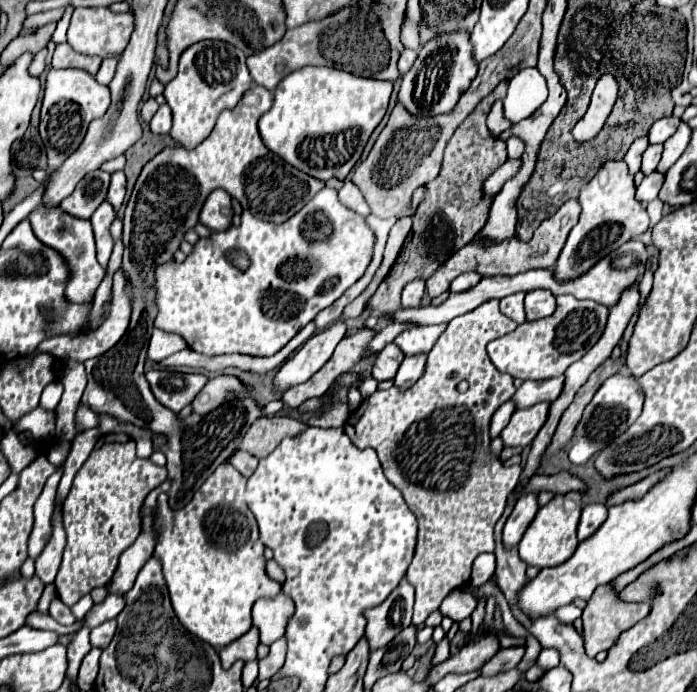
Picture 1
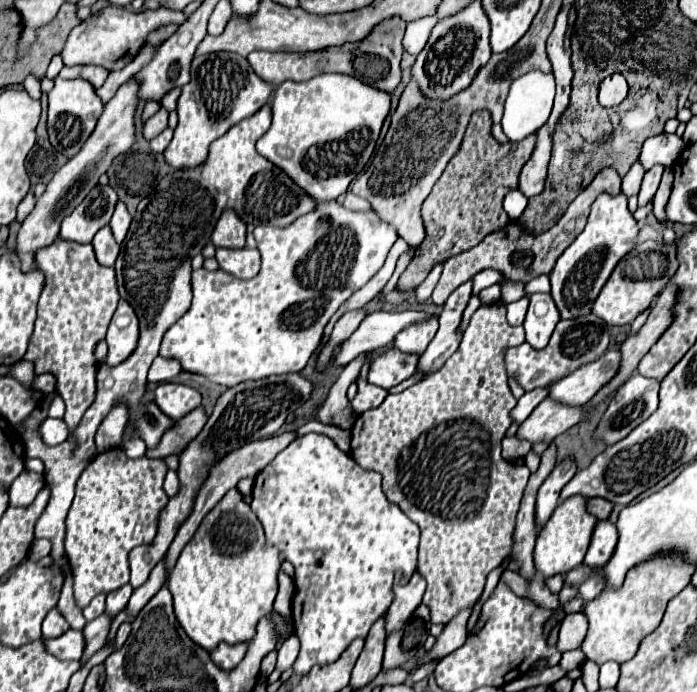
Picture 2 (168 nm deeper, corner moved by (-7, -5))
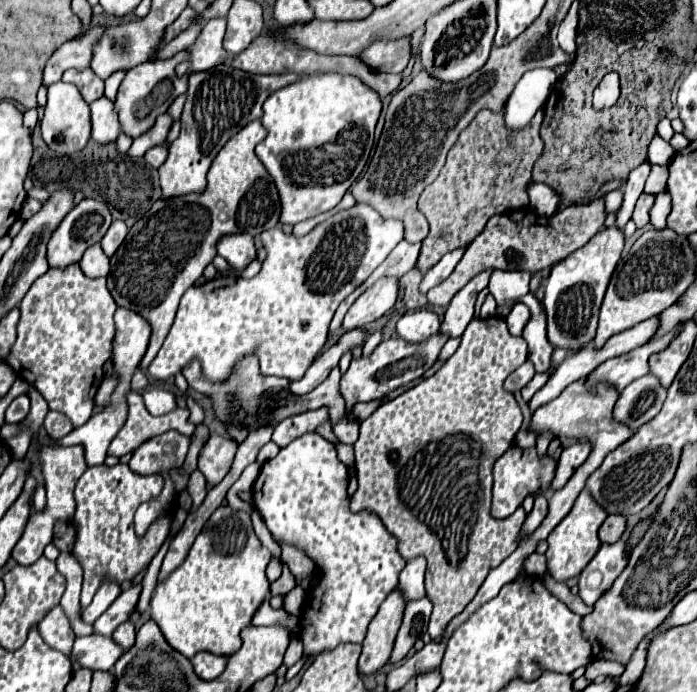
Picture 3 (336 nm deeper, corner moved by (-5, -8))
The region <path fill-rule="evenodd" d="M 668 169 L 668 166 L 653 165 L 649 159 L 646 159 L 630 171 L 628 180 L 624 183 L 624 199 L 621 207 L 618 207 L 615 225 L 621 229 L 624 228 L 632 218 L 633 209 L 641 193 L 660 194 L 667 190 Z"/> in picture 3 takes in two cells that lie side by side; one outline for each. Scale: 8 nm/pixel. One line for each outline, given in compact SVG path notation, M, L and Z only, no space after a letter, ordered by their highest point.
M649 159L642 160L633 170L630 171L628 180L624 183L624 199L621 207L618 207L615 225L623 229L628 220L632 218L633 209L638 198L644 192L643 187L651 172L652 162Z
M652 164L651 172L645 182L643 187L644 192L649 194L660 194L660 192L665 192L667 189L669 167Z

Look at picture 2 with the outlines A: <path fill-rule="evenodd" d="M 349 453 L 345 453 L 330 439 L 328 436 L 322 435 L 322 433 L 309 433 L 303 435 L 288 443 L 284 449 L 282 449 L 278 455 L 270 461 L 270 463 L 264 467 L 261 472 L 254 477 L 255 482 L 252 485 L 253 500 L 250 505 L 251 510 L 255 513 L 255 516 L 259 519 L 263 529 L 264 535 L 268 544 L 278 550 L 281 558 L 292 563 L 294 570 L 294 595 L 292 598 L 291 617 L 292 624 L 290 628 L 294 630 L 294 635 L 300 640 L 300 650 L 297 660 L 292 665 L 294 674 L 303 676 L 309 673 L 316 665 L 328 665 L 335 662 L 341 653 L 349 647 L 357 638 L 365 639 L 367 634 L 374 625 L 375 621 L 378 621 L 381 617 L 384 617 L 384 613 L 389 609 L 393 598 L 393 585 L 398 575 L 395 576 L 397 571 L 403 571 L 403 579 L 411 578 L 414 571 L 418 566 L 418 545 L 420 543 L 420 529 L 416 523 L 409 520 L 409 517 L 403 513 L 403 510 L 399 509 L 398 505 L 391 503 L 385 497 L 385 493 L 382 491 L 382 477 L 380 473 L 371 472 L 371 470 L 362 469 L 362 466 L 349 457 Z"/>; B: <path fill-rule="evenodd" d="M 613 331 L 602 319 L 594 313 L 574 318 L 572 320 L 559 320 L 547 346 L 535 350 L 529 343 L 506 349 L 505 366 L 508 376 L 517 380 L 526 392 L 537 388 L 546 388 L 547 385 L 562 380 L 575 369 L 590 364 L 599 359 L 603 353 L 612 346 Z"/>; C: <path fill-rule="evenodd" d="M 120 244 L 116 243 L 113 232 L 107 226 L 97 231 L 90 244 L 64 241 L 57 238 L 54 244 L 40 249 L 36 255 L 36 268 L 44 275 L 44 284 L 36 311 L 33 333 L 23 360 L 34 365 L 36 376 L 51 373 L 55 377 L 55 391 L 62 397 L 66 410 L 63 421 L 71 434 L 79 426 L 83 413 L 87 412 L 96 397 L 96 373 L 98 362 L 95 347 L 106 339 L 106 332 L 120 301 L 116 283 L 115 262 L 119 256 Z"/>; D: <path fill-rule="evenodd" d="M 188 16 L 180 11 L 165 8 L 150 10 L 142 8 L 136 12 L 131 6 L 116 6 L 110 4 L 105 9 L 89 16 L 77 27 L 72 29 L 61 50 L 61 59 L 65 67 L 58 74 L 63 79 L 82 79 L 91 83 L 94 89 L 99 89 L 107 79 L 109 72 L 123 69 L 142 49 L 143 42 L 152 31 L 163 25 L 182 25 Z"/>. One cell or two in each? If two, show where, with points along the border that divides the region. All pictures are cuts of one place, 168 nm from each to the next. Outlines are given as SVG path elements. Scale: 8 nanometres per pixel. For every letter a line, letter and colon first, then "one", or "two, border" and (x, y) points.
A: one
B: one
C: two, border (90, 243), (94, 257), (101, 264), (113, 267)
D: two, border (65, 66), (76, 64), (100, 65), (110, 71)

